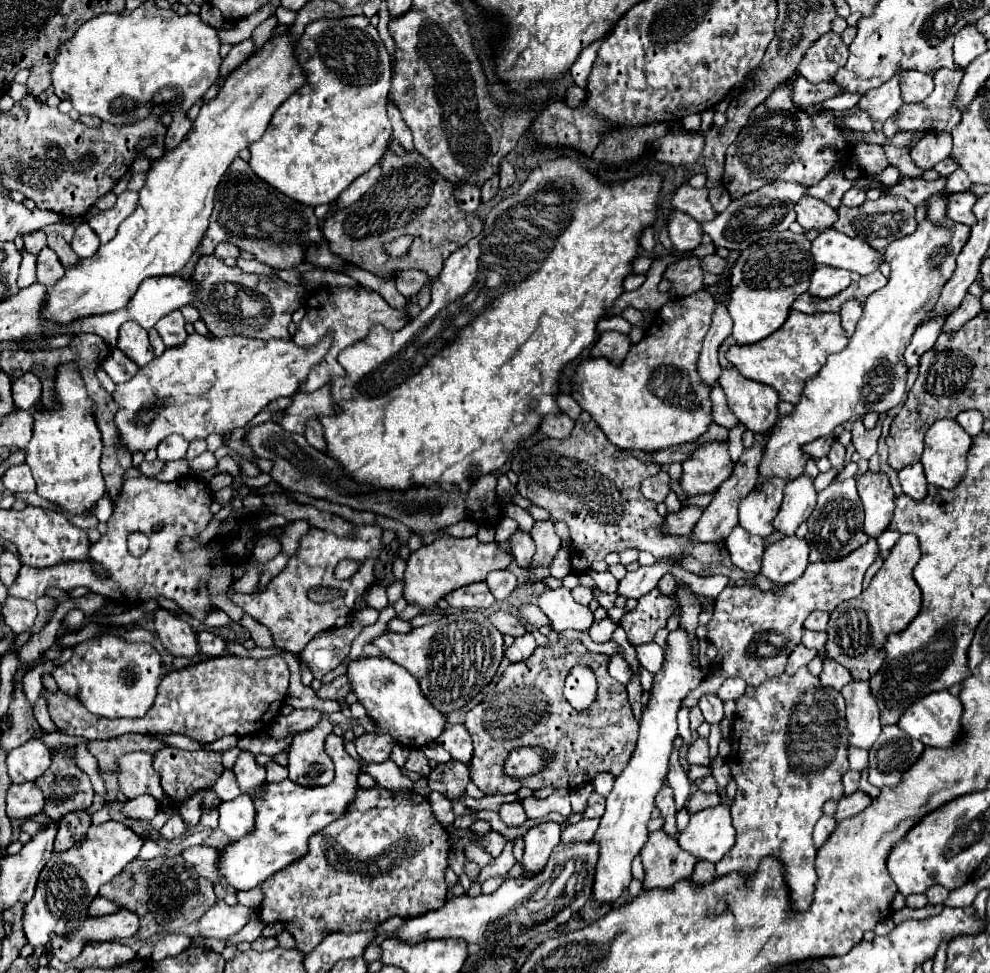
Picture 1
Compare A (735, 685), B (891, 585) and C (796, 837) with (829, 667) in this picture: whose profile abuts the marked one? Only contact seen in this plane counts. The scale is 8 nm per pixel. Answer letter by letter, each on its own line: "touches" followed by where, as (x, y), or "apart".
A: apart
B: touches (842, 666)
C: touches (827, 687)

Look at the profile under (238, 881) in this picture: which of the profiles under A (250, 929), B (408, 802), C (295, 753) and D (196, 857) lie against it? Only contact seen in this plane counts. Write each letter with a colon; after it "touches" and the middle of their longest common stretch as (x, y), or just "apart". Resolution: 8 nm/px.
A: apart
B: touches (311, 836)
C: touches (330, 760)
D: touches (218, 869)

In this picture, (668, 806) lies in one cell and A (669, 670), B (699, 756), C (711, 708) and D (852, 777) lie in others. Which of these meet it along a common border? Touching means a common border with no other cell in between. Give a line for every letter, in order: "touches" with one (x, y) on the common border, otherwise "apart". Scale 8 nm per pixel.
A: touches (657, 792)
B: apart
C: apart
D: apart

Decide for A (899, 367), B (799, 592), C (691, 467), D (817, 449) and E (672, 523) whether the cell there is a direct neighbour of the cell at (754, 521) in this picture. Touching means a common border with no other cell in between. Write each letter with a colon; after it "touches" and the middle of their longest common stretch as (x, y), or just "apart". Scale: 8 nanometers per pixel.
A: touches (770, 479)
B: apart
C: apart
D: apart
E: apart

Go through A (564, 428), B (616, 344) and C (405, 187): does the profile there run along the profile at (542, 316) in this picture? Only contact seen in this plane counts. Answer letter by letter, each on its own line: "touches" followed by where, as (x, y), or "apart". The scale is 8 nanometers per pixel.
A: touches (545, 416)
B: touches (594, 341)
C: touches (461, 246)

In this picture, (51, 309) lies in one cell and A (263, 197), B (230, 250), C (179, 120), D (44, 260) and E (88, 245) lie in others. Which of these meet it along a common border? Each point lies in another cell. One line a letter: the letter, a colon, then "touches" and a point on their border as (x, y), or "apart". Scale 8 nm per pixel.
A: touches (213, 204)
B: apart
C: touches (182, 141)
D: touches (57, 279)
E: touches (92, 255)

